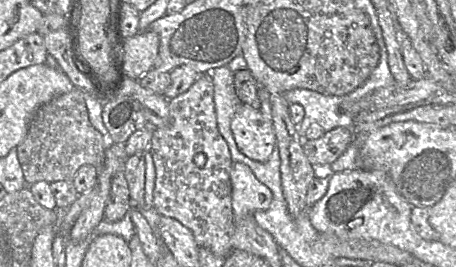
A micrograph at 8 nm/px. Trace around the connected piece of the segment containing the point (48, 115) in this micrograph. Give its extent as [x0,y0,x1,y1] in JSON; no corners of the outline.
[17,86,106,186]

